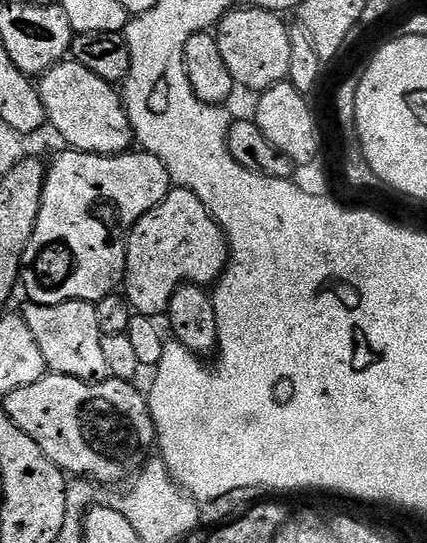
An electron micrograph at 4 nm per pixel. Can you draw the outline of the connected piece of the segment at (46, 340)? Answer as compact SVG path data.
M70 300L60 304L24 303L21 315L33 330L41 358L45 358L48 369L56 376L77 378L81 382L96 384L111 376L109 365L105 363L105 350L101 350L103 331L97 322L97 310L90 300Z

